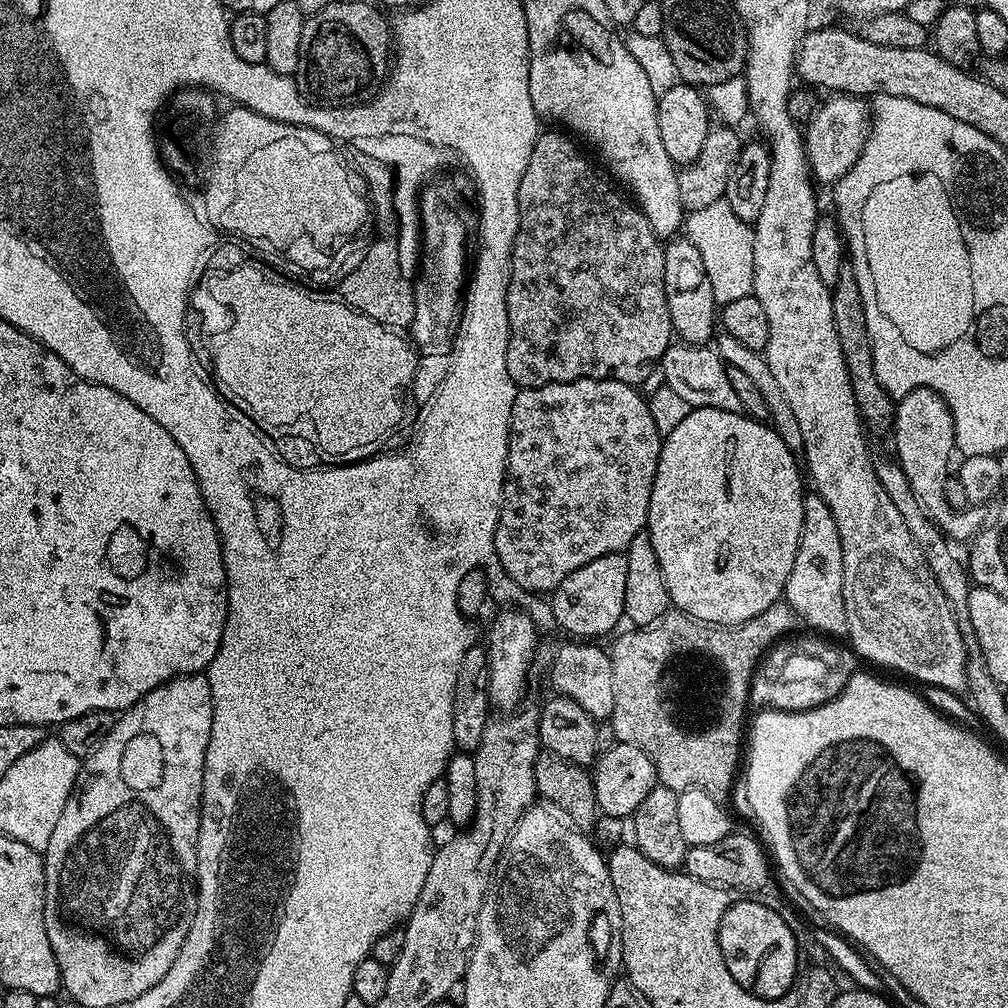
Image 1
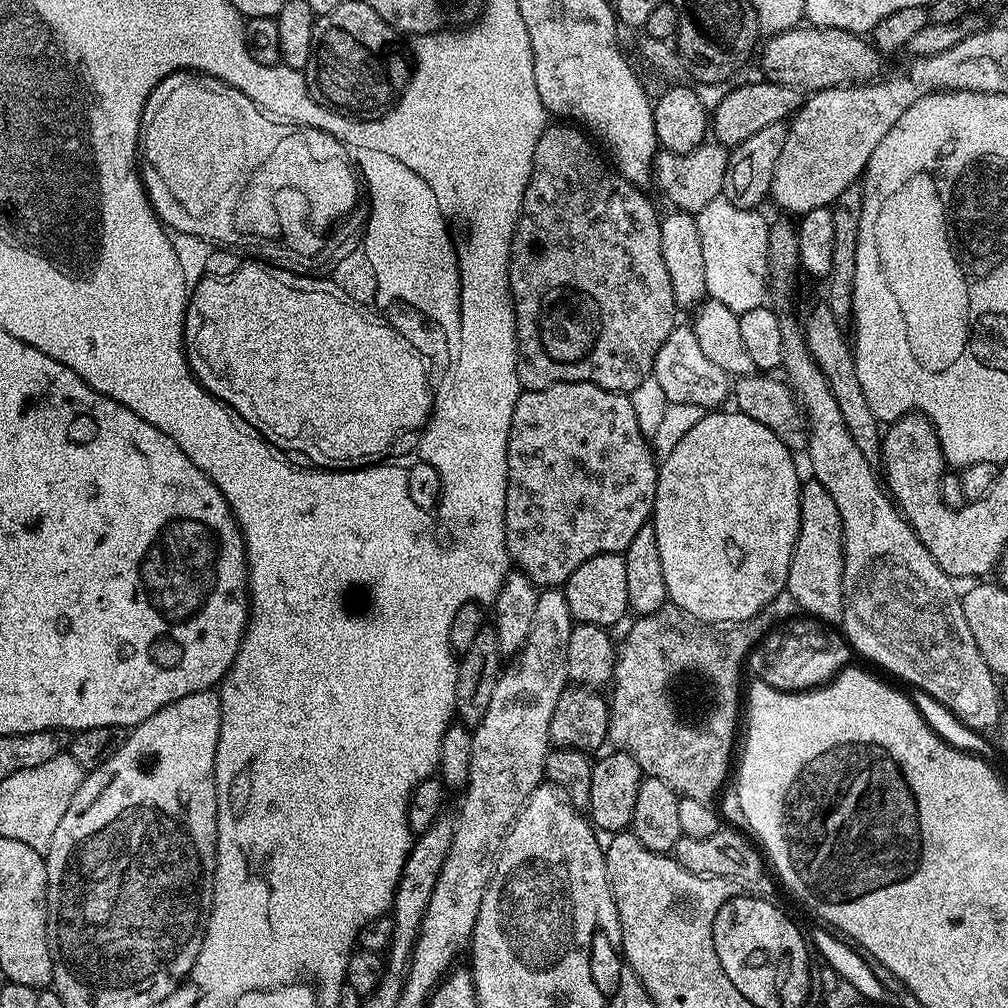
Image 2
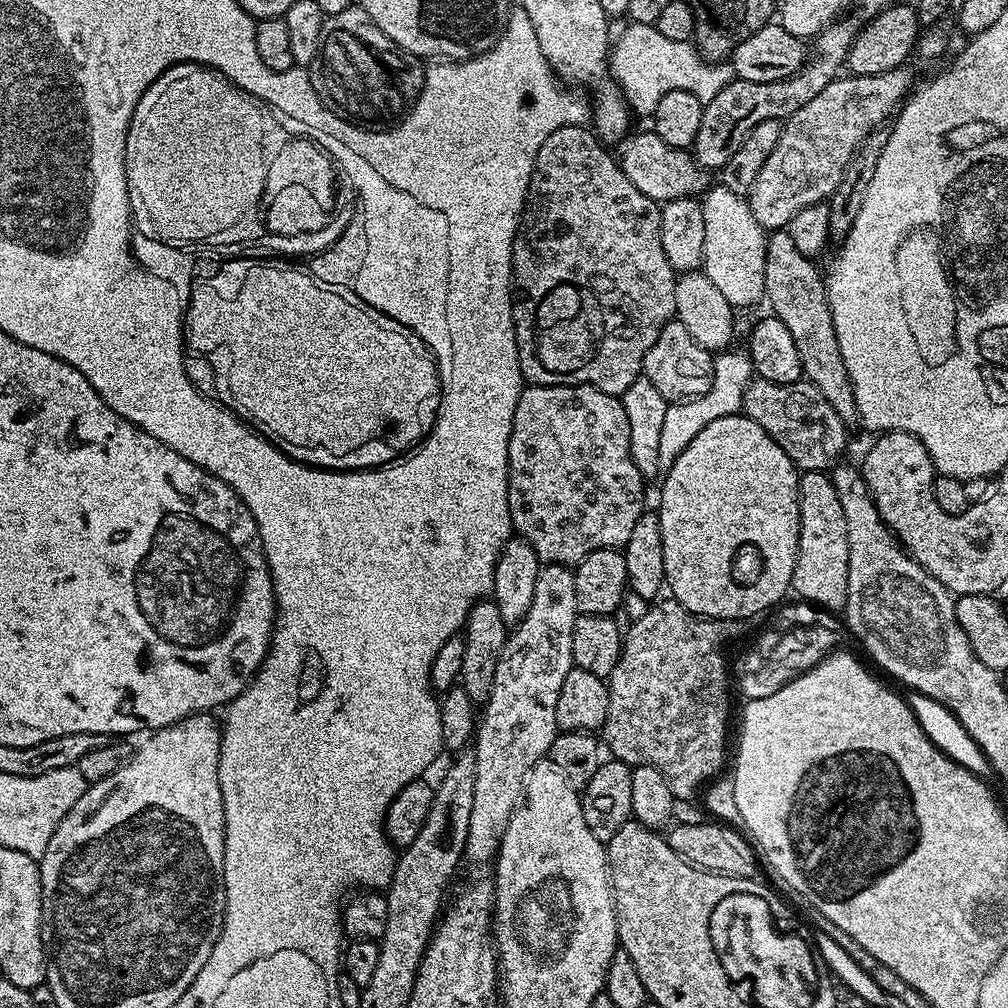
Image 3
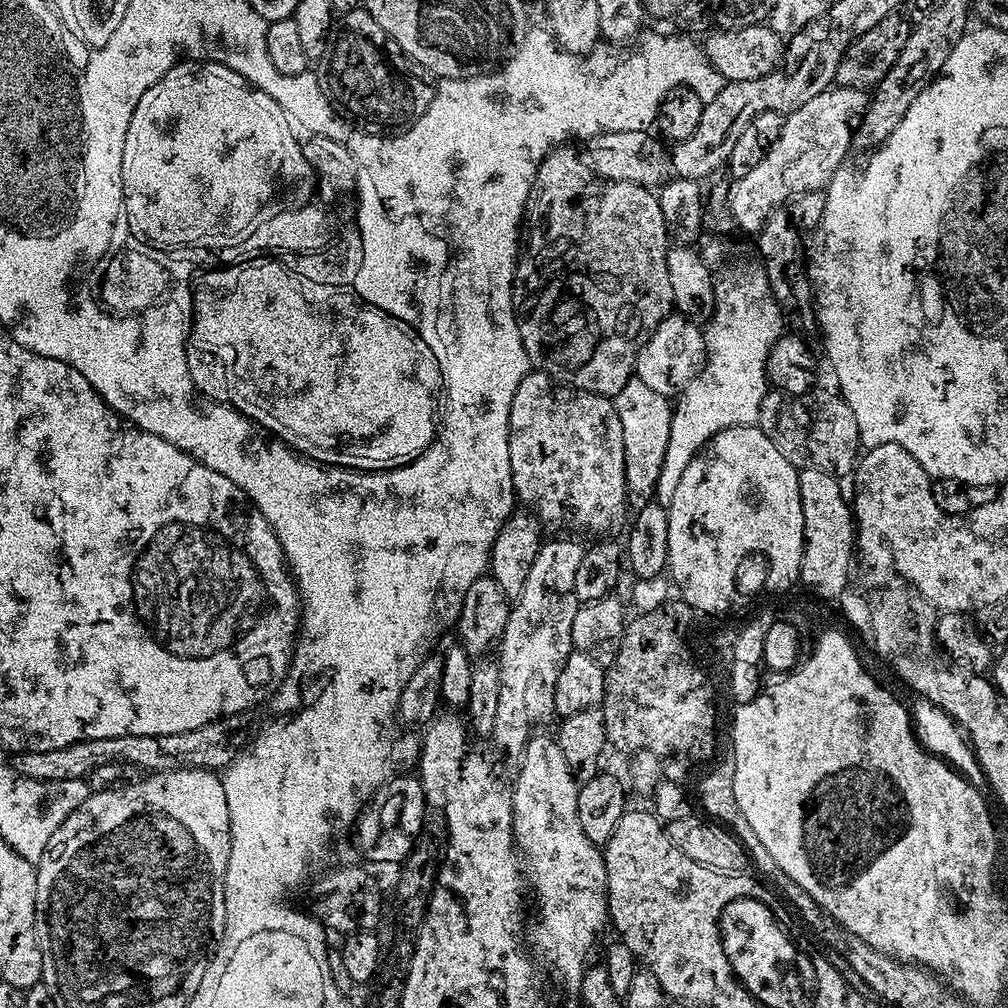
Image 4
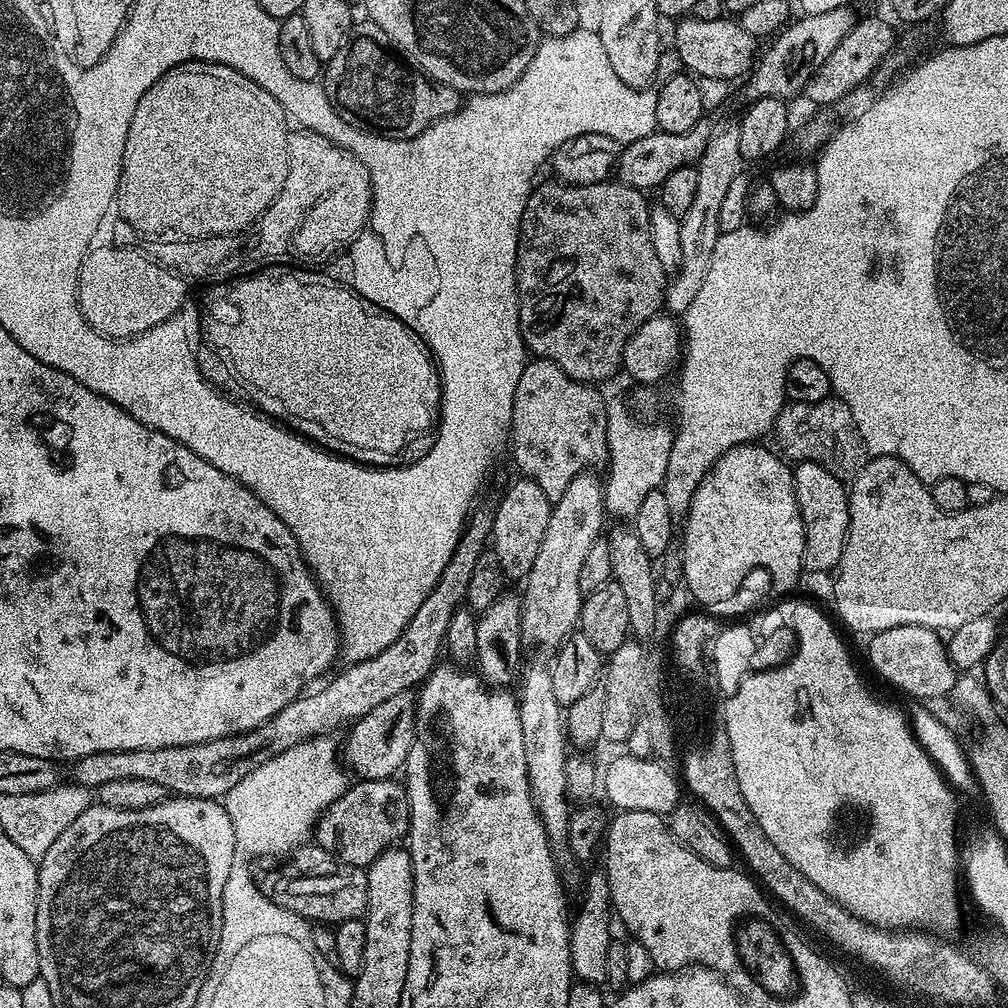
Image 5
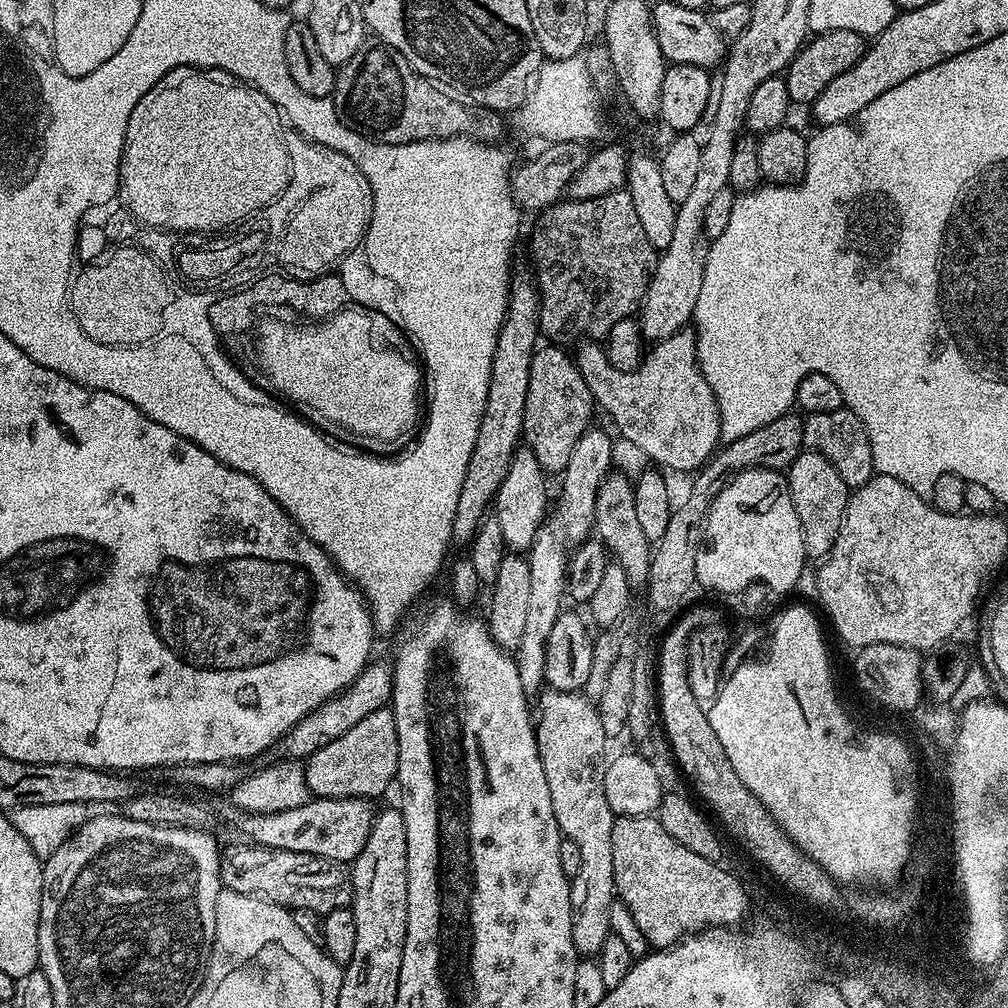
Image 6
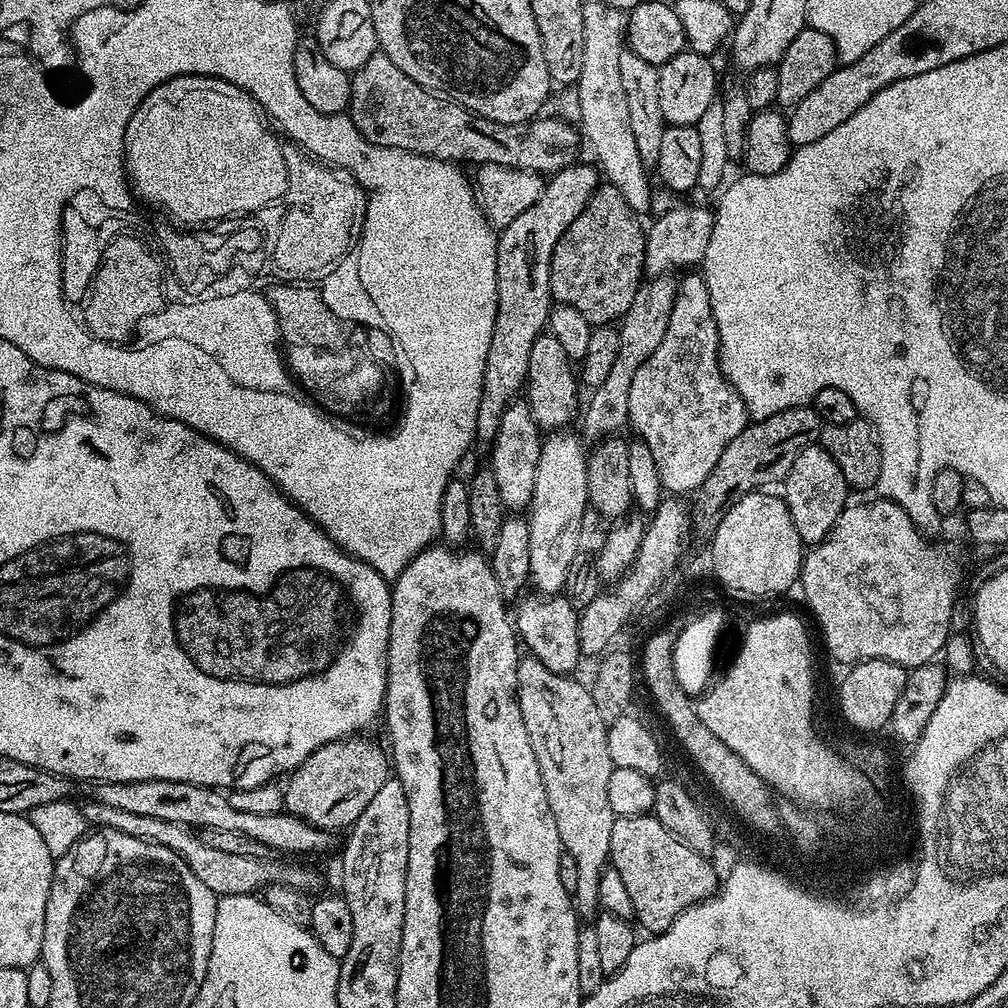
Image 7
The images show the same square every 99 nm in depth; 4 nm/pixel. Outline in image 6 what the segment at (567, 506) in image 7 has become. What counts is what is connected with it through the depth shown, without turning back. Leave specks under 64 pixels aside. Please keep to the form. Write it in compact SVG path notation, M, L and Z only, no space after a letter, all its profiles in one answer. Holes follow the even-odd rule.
M542 530L526 553L530 566L530 606L526 617L526 630L514 650L514 659L518 666L518 674L522 678L524 691L536 694L544 684L546 670L546 638L550 636L550 626L554 626L557 616L562 611L560 598L566 592L566 575L568 556L564 554L565 541L555 531Z

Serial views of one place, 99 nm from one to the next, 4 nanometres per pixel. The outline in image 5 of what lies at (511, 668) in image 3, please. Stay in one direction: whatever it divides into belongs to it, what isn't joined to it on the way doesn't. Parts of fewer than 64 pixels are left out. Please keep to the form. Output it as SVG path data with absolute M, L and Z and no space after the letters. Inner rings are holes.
M591 475L575 476L570 486L554 501L546 538L542 538L542 550L538 550L538 558L534 558L534 566L523 581L522 634L525 645L541 644L549 650L555 649L573 635L577 627L582 603L582 562L586 562L590 546L601 539L606 519L605 489L588 476Z

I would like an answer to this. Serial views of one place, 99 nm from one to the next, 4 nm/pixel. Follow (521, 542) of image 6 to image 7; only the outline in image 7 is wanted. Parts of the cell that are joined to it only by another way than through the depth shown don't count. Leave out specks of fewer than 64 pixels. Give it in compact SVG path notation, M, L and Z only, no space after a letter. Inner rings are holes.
M523 399L513 400L506 414L502 414L498 434L490 446L492 448L490 471L498 482L498 494L502 494L505 509L524 510L531 505L541 443L542 430L537 426L530 406Z

